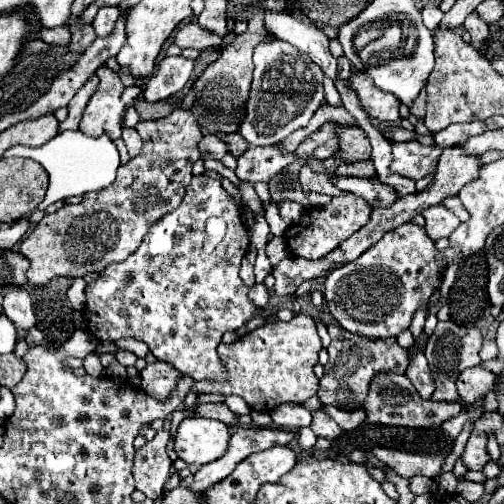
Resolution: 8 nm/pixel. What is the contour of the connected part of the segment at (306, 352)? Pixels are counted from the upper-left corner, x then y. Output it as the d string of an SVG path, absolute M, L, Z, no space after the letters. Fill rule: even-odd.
M294 315L288 323L276 321L262 325L248 335L236 339L230 345L218 345L218 357L226 367L224 381L196 381L194 393L220 393L238 395L250 409L270 413L282 403L302 405L308 397L316 395L318 379L314 377L312 365L318 363L322 349L316 323L308 315Z

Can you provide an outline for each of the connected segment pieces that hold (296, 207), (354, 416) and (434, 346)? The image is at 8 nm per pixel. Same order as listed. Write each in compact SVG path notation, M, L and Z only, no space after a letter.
M280 201L280 203L276 203L278 205L278 213L280 213L280 217L288 223L288 225L292 225L294 221L298 221L298 217L302 215L302 205L300 203L294 203L294 201Z
M324 407L324 411L326 411L326 413L340 425L340 429L344 429L344 431L356 429L356 427L366 419L364 409L346 411L346 409L338 409L338 407Z
M442 321L436 325L436 331L432 333L424 349L424 355L430 363L430 371L436 383L436 391L432 395L434 401L458 401L460 399L456 391L456 379L464 369L480 365L478 351L482 347L482 341L484 337L480 335L476 327L462 327L462 325L456 325L454 321Z

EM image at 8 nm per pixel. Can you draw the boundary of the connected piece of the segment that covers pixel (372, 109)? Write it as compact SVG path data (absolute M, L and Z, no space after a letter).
M366 73L350 75L348 87L358 95L360 105L370 119L376 119L380 123L396 123L400 119L398 97L378 89Z

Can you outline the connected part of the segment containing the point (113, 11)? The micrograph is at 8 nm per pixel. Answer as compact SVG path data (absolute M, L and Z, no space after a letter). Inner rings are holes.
M100 7L94 21L92 21L92 27L96 31L98 37L108 37L112 31L114 31L114 25L120 17L120 9L118 7Z

